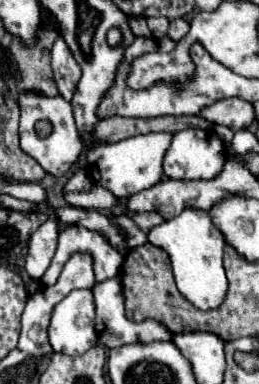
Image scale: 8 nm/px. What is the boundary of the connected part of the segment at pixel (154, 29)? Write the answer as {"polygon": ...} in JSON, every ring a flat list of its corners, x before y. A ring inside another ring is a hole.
{"polygon":[[149,17,149,19,147,19,147,23,149,23,149,29,151,29,151,33,153,33,153,37,155,37,155,39,159,39,159,37,165,37,165,35,167,35,169,19,165,19,165,17]]}

